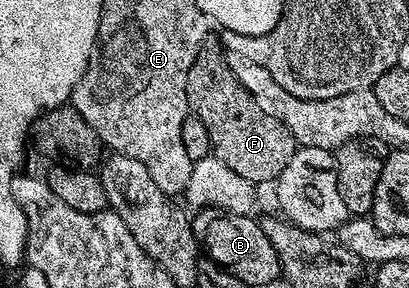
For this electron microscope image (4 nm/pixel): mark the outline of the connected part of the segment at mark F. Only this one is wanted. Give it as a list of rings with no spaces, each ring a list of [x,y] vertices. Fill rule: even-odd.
[[[222,47],[200,48],[189,70],[187,102],[193,115],[205,124],[214,155],[252,184],[262,186],[266,180],[274,181],[284,175],[296,159],[293,134],[278,118],[261,110],[253,94],[241,86]]]

